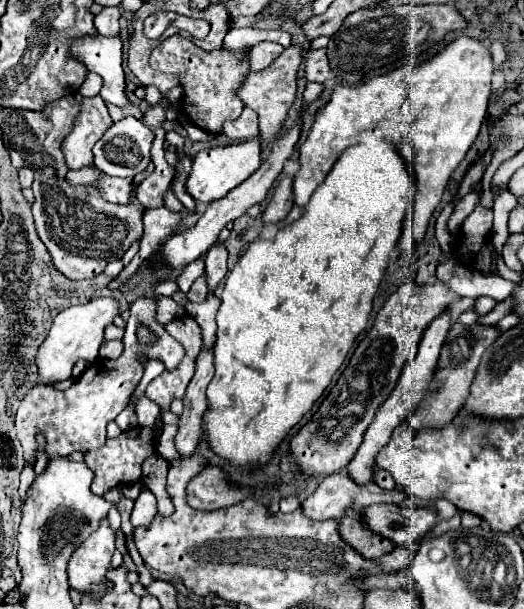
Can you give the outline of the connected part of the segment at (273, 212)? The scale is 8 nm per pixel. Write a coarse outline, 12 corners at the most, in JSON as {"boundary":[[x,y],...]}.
{"boundary":[[283,177],[263,213],[265,223],[283,221],[293,207],[293,177]]}

